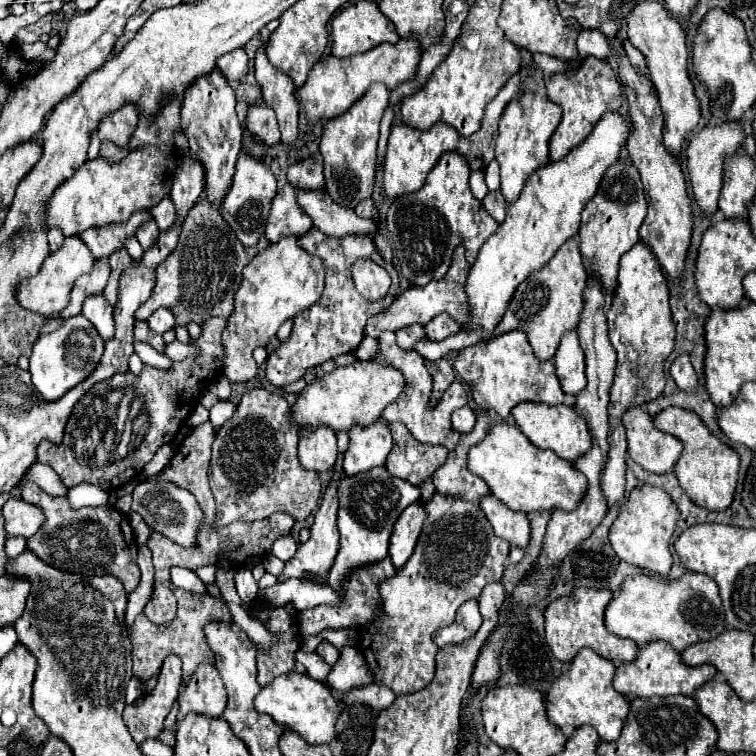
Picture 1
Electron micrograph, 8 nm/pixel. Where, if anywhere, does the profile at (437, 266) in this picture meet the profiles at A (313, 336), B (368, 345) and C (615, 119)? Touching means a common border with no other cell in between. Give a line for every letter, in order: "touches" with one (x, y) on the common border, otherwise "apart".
A: touches (396, 268)
B: apart
C: touches (483, 244)

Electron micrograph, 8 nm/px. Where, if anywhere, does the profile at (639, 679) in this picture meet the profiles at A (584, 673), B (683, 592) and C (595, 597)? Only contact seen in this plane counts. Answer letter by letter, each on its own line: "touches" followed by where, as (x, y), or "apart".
A: touches (616, 688)
B: touches (662, 640)
C: touches (632, 660)

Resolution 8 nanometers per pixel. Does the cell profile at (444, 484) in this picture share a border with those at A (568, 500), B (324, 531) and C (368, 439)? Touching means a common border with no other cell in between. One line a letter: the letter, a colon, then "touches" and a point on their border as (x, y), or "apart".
A: touches (467, 460)
B: apart
C: apart

